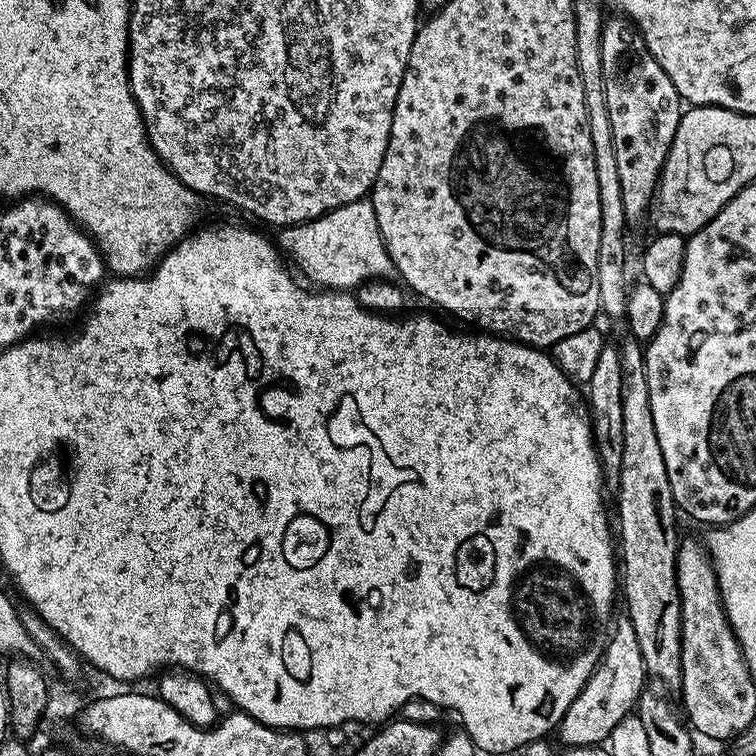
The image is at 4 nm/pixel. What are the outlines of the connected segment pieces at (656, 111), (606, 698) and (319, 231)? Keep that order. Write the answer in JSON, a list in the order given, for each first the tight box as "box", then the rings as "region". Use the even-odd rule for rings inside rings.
[{"box":[601,18,682,222],"region":[[[627,18],[603,21],[601,60],[606,86],[606,110],[610,110],[610,130],[614,134],[614,155],[618,158],[618,179],[622,188],[622,206],[629,222],[649,215],[658,192],[660,172],[668,157],[678,122],[682,99],[674,82],[658,66],[642,34]]]},{"box":[558,614,646,748],"region":[[[620,614],[607,633],[604,651],[599,664],[592,669],[592,677],[585,682],[584,689],[577,692],[558,725],[561,745],[569,748],[603,745],[611,737],[614,726],[618,726],[618,722],[637,707],[637,700],[646,688],[644,680],[646,673],[642,650],[638,650],[638,634],[634,634],[634,626],[627,615]]]},{"box":[279,199,393,290],"region":[[[371,199],[343,204],[317,220],[284,226],[279,232],[279,251],[300,267],[299,275],[304,275],[305,281],[313,280],[316,283],[313,285],[321,289],[356,290],[377,278],[393,275],[392,259],[388,257],[384,239],[378,230],[378,218]]]}]

